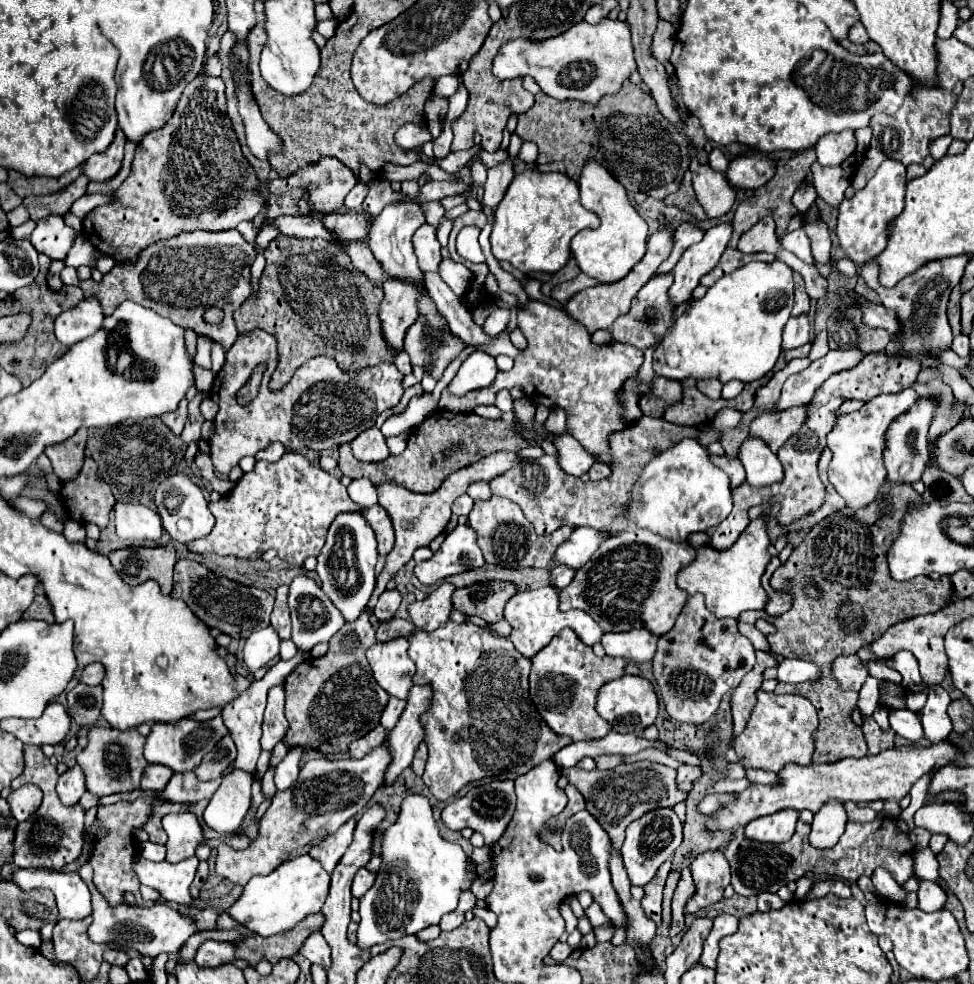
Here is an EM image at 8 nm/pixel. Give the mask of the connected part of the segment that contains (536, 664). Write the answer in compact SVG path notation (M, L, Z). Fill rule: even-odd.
M562 629L558 637L532 657L530 697L554 733L570 735L574 741L602 739L612 731L612 727L596 713L596 695L604 683L624 675L626 665L628 661L620 657L596 657L592 647L580 643L572 629Z

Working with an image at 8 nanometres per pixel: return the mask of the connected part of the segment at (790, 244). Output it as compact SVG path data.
M796 229L786 235L776 235L776 237L778 237L778 243L782 245L782 249L792 251L796 257L800 257L806 263L814 263L814 257L810 253L810 241L808 241L804 229Z

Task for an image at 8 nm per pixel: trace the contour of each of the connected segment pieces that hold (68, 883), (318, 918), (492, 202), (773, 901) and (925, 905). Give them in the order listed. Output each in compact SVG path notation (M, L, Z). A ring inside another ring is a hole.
M18 869L14 873L14 883L24 891L34 887L52 889L56 895L56 905L60 909L60 919L84 919L92 913L90 889L78 873Z
M316 913L316 915L306 917L304 921L300 921L300 925L296 925L296 929L292 929L288 933L278 933L276 937L246 935L244 939L234 941L234 945L236 945L236 959L242 959L250 967L256 967L260 957L264 957L272 965L276 965L280 959L296 955L300 945L304 943L304 939L310 933L320 931L322 923L324 923L322 913Z
M506 159L506 161L498 163L496 167L488 169L488 179L484 183L484 197L480 203L488 209L494 209L500 203L500 199L504 197L512 179L514 179L512 159Z
M772 893L758 895L758 911L772 911L772 909L780 909L780 907L784 907L784 901L778 895L772 895Z
M920 879L916 895L918 895L918 907L920 907L920 911L926 911L926 913L942 909L942 905L946 903L946 893L934 881Z

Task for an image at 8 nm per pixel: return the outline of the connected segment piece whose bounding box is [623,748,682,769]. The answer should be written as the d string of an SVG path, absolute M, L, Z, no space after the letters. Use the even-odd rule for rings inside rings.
M648 748L640 751L637 754L624 756L623 762L625 764L635 763L642 760L648 760L651 762L659 763L677 769L681 766L681 762L673 759L672 757L666 755L662 751L656 748Z

